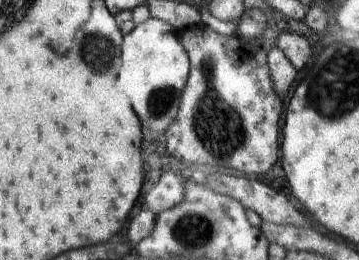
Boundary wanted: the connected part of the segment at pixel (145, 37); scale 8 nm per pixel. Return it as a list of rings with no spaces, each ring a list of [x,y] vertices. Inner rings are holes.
[[[151,16],[124,36],[121,59],[117,89],[129,97],[153,147],[153,135],[155,139],[163,138],[164,131],[178,114],[181,94],[190,74],[187,50],[179,41],[176,29]]]

